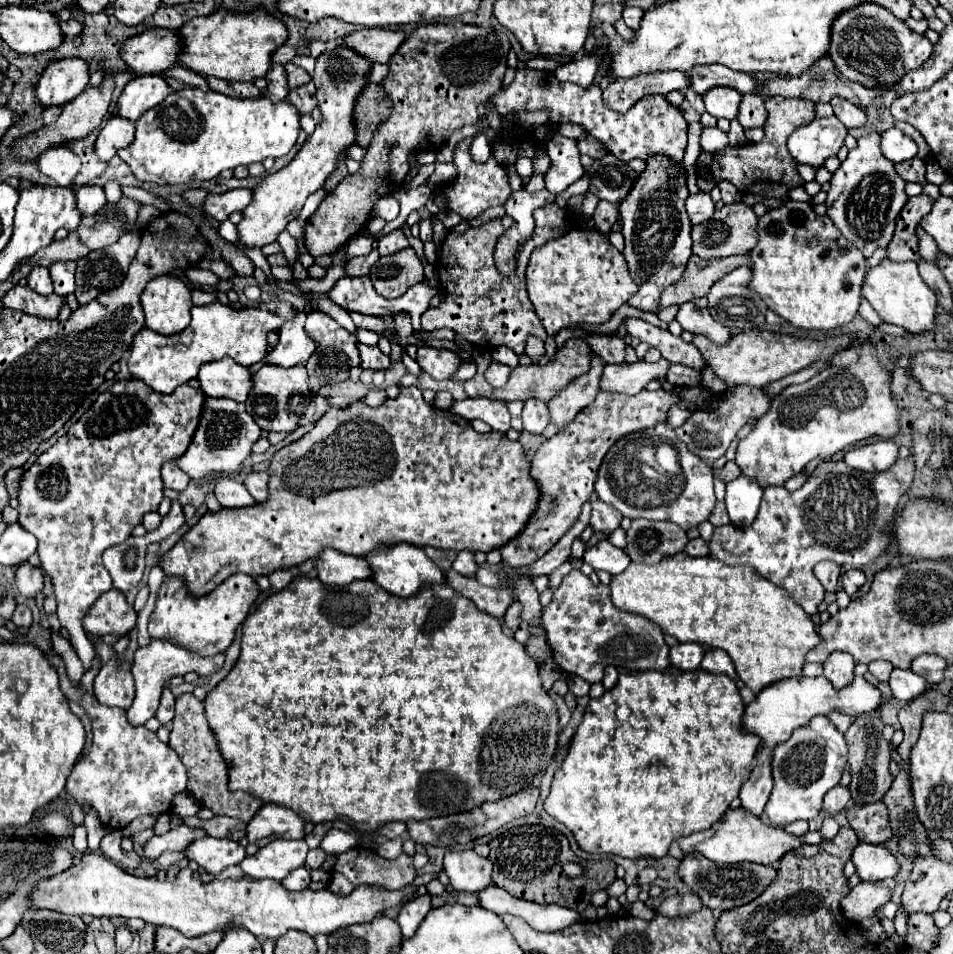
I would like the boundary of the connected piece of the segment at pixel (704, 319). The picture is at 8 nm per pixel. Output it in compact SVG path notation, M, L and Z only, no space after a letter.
M681 304L679 312L677 312L677 320L681 324L683 330L691 332L691 334L699 334L705 336L707 340L723 346L727 344L727 340L731 340L731 328L725 328L721 324L717 324L707 308L697 308L695 304Z

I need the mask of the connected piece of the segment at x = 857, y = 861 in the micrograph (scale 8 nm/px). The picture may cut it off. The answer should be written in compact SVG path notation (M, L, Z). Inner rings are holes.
M857 844L851 860L857 868L857 874L865 882L895 878L901 870L897 856L879 844Z

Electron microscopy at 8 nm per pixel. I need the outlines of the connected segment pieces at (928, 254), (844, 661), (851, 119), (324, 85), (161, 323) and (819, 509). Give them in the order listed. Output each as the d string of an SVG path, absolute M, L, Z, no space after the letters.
M917 226L917 236L919 236L919 252L921 252L921 258L925 260L935 260L935 254L937 254L937 244L935 240L931 240L931 236L921 228Z
M833 652L827 662L823 664L825 668L825 678L835 686L835 688L845 688L853 680L853 656L847 652Z
M835 96L835 98L831 98L829 104L833 106L835 116L837 116L837 118L847 126L847 128L863 126L865 120L867 120L865 112L863 112L861 108L855 108L855 104L851 104L849 100L841 100L839 96Z
M333 44L333 48L325 50L315 64L313 82L317 86L317 102L321 110L321 122L317 124L313 136L307 138L297 156L279 172L263 178L255 190L251 204L243 210L243 220L237 224L241 246L267 246L277 240L277 236L285 230L285 226L297 218L303 208L307 196L317 192L327 176L337 168L337 158L345 154L357 142L357 126L355 126L355 102L365 86L369 86L373 62L359 56L355 50L345 48L345 44Z
M169 274L149 280L141 294L141 306L145 312L145 326L171 336L189 326L191 320L191 290L183 280Z
M897 458L895 464L883 472L863 472L863 470L851 470L845 466L843 460L835 462L821 462L813 474L807 478L807 482L795 490L789 492L783 486L771 486L765 488L763 500L759 506L759 514L755 522L747 528L739 528L733 524L717 526L713 532L713 538L709 542L711 558L721 560L729 566L735 564L749 564L753 566L761 576L771 580L775 586L781 586L789 592L789 596L809 614L819 614L817 606L824 600L825 590L813 573L813 566L821 560L833 560L837 564L849 564L851 568L863 568L875 558L879 558L889 542L891 542L891 526L895 520L895 510L899 500L911 490L915 476L915 458Z

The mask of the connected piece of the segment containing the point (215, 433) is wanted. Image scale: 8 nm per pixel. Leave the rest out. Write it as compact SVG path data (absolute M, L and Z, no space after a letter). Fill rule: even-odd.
M205 396L203 416L199 418L195 438L189 450L181 458L177 458L177 464L191 478L203 478L209 472L235 472L241 466L241 462L251 454L251 446L259 440L259 436L261 428L245 410L243 402Z

